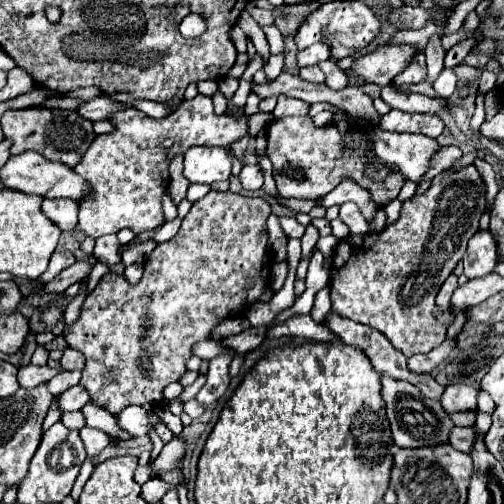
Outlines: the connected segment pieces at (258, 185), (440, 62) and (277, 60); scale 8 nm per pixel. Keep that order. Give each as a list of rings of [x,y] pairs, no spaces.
[[[244,165],[244,169],[240,171],[240,181],[242,181],[244,189],[250,189],[250,191],[262,189],[264,177],[262,177],[260,167],[258,165]]]
[[[432,37],[426,49],[426,79],[424,83],[434,83],[444,69],[444,49],[440,45],[440,37]]]
[[[278,53],[278,55],[270,55],[268,59],[268,65],[264,67],[264,73],[270,81],[274,81],[280,73],[282,73],[282,67],[284,67],[284,53]]]

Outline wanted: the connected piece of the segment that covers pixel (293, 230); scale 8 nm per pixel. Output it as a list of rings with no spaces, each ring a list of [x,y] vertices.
[[[278,217],[280,225],[288,238],[301,238],[305,233],[305,227],[294,217]]]

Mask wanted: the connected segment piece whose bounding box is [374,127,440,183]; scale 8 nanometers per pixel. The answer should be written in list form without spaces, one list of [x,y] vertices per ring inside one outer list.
[[[378,127],[378,135],[374,135],[374,151],[384,163],[394,163],[410,181],[418,181],[426,169],[432,153],[440,145],[424,135],[414,133],[392,133]]]

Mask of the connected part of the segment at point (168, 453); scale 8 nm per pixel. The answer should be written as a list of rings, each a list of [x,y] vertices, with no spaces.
[[[172,439],[170,443],[164,445],[164,449],[160,451],[160,455],[152,463],[136,469],[136,473],[134,473],[136,483],[142,485],[148,479],[160,477],[166,471],[176,471],[178,465],[182,463],[184,455],[186,455],[186,439]]]

